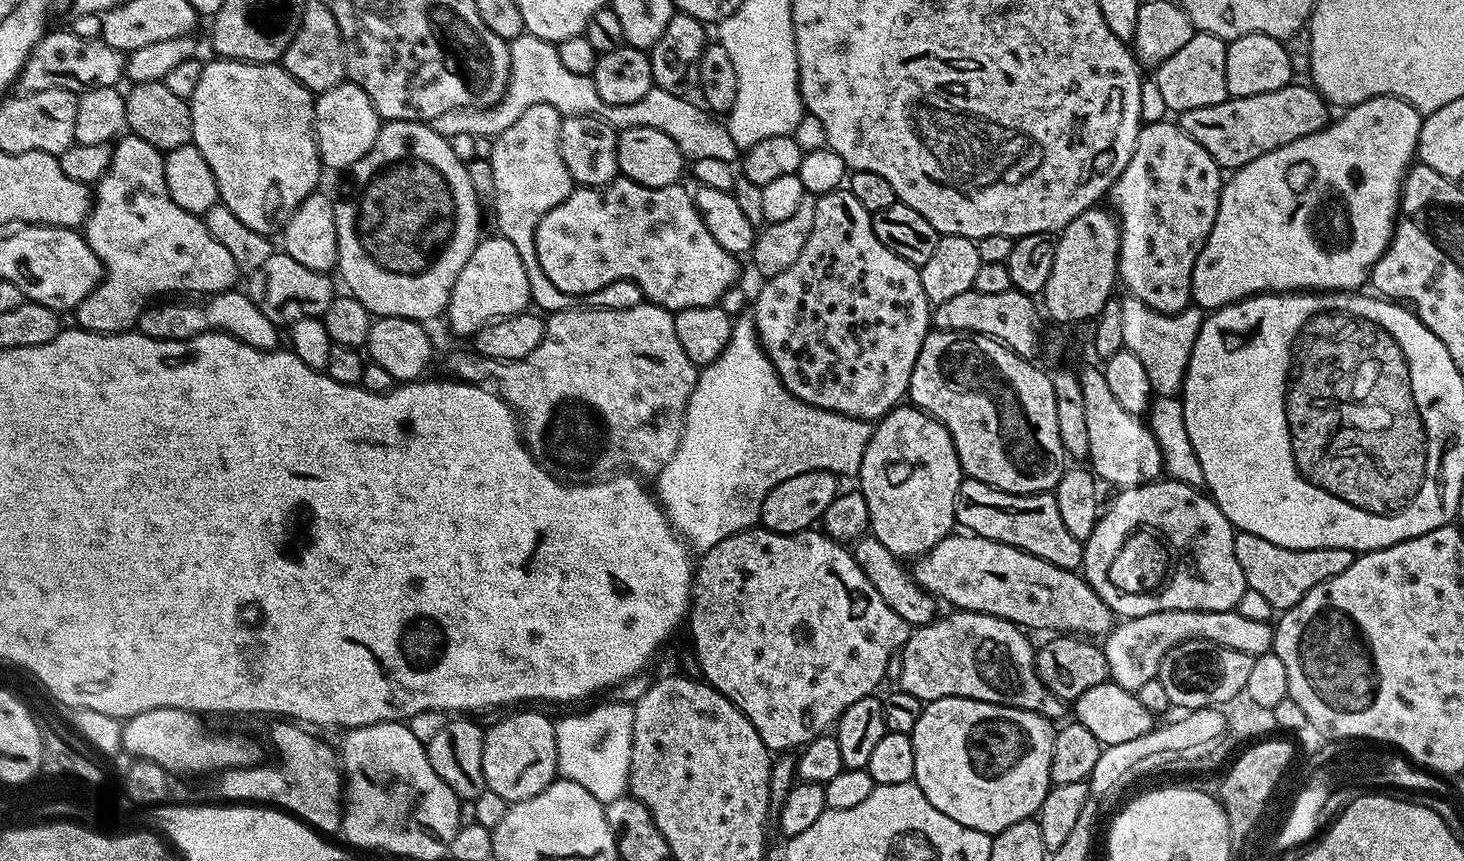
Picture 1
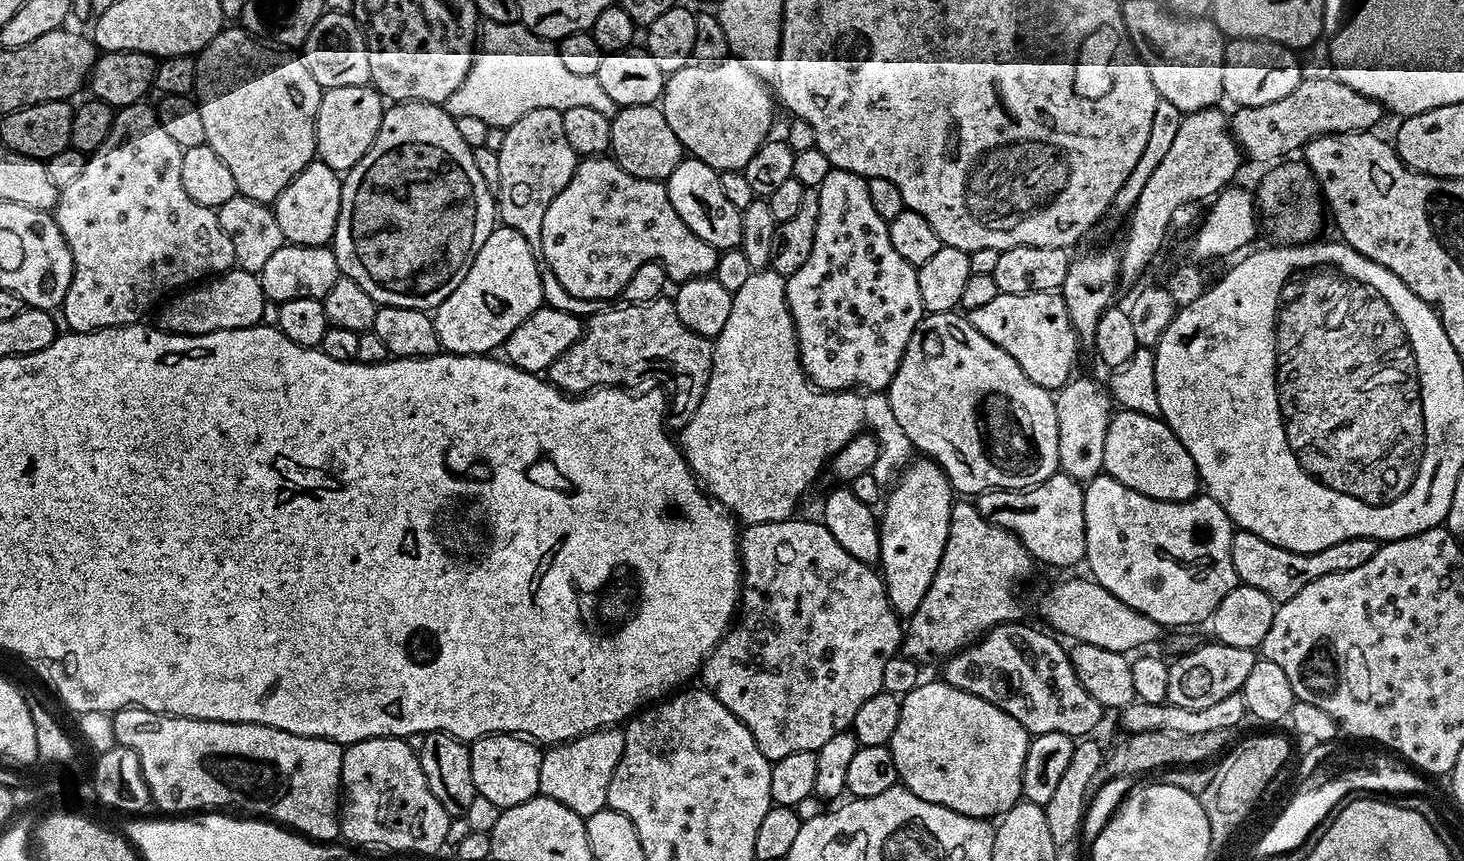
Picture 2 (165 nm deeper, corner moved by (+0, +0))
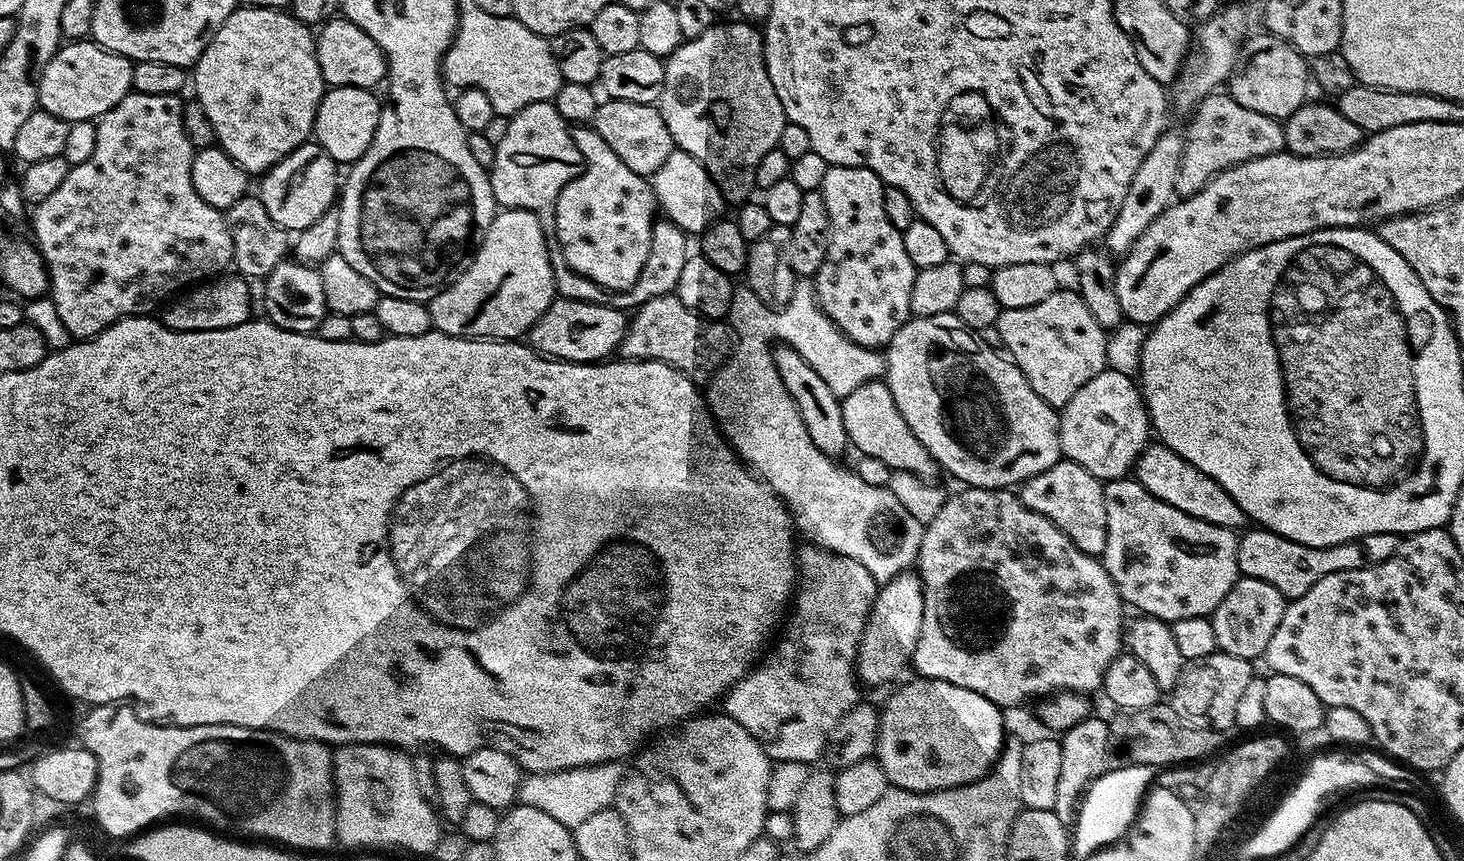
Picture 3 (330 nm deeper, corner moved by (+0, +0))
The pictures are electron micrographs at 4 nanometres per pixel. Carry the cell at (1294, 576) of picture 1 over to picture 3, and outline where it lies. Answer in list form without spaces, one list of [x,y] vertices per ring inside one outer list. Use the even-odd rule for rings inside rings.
[[[1259,526],[1249,527],[1243,535],[1236,541],[1238,570],[1241,577],[1249,576],[1270,583],[1288,602],[1302,598],[1306,590],[1310,590],[1314,582],[1322,582],[1326,574],[1338,574],[1342,570],[1358,570],[1365,564],[1386,562],[1386,558],[1390,558],[1398,550],[1401,541],[1396,532],[1380,531],[1378,534],[1363,537],[1362,543],[1360,540],[1347,540],[1341,544],[1319,548],[1294,542],[1290,538],[1278,535],[1277,532]]]

